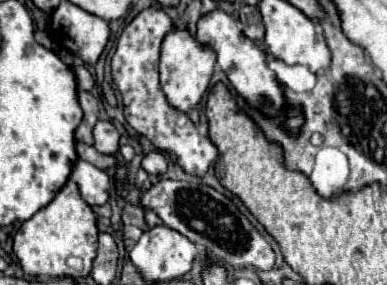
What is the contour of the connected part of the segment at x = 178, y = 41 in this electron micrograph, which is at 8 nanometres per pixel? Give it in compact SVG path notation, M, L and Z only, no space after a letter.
M182 25L170 31L162 41L160 55L160 85L168 103L182 113L190 113L206 93L212 73L214 73L216 55L208 45L200 45Z

